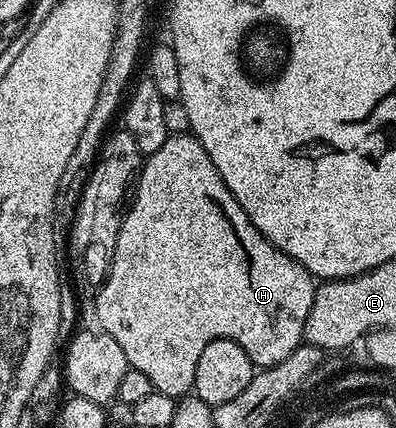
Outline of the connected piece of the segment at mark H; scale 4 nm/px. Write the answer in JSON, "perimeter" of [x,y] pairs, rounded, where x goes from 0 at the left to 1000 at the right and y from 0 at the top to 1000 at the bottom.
{"perimeter":[[[432,313],[424,315],[417,341],[407,341],[407,350],[396,350],[359,376],[346,428],[336,439],[336,465],[318,488],[311,526],[295,547],[295,575],[285,584],[280,629],[270,633],[270,652],[237,694],[240,738],[250,745],[247,764],[273,776],[295,797],[295,808],[316,818],[323,853],[356,864],[356,874],[366,874],[366,883],[386,893],[391,914],[460,930],[470,916],[480,918],[490,909],[492,867],[497,843],[508,836],[508,818],[518,818],[518,808],[528,808],[528,799],[540,794],[598,799],[598,808],[609,808],[609,818],[629,827],[629,836],[654,864],[720,846],[720,836],[730,836],[730,827],[740,827],[740,818],[750,818],[758,804],[768,801],[765,755],[780,743],[780,724],[790,724],[798,671],[798,647],[775,636],[770,621],[699,584],[699,575],[689,575],[689,565],[672,561],[659,537],[649,537],[649,528],[629,519],[629,500],[609,491],[609,472],[588,463],[578,435],[568,435],[558,407],[548,407],[548,388],[538,388],[538,369],[518,360],[518,341],[508,341],[497,320],[480,313],[467,318]]]}

